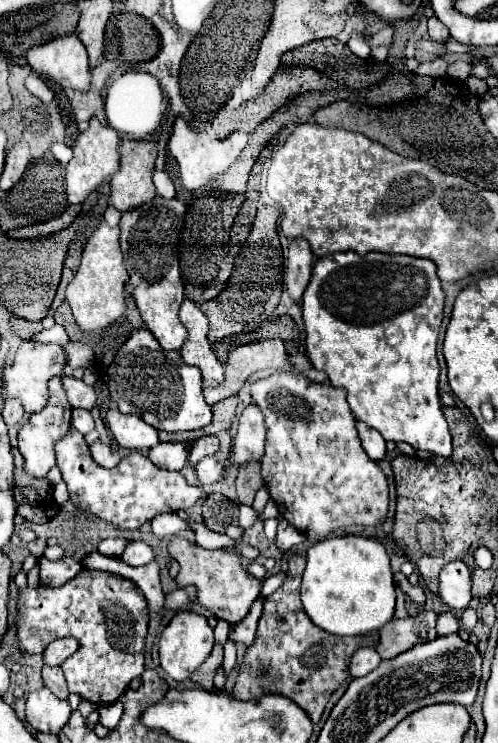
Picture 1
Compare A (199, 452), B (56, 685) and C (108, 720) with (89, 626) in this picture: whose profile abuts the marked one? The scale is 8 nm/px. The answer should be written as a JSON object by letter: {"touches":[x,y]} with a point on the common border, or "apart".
{"A":"apart","B":{"touches":[65,679]},"C":{"touches":[107,703]}}

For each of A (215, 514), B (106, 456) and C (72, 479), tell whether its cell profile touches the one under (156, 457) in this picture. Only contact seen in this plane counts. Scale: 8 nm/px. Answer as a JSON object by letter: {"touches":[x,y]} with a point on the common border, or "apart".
{"A":"apart","B":"apart","C":{"touches":[158,466]}}

